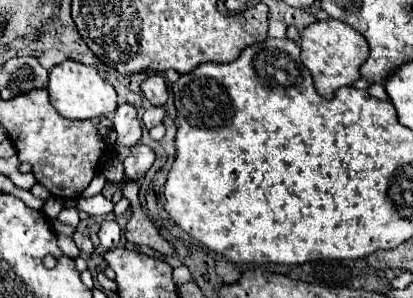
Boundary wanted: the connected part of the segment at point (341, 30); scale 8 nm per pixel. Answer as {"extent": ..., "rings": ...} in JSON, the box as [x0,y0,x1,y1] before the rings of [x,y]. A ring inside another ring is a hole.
{"extent":[300,19,368,99],"rings":[[[328,19],[308,25],[300,35],[300,49],[302,49],[302,63],[310,71],[314,79],[316,91],[330,99],[334,97],[334,91],[344,85],[354,85],[360,79],[360,67],[368,59],[368,41],[364,35],[344,21]]]}

